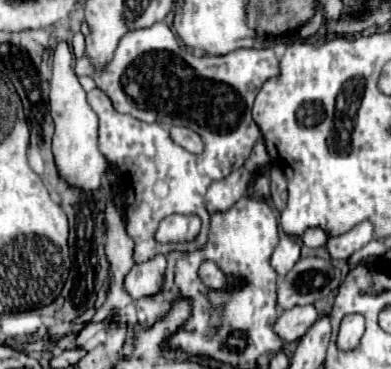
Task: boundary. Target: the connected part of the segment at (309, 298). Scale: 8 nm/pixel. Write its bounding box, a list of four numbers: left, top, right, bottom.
[277,256,341,310]

